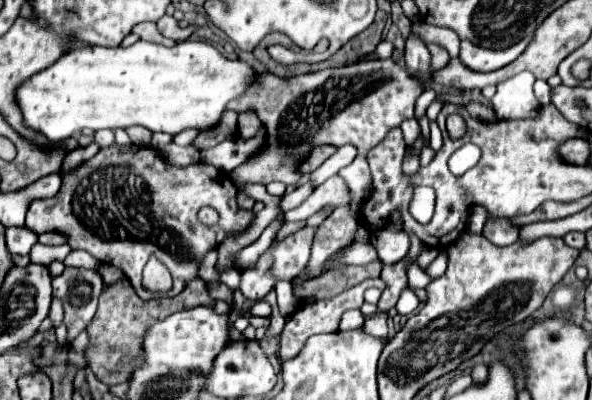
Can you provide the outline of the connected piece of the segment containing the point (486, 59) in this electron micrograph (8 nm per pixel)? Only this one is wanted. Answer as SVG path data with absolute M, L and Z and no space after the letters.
M534 34L526 36L524 40L520 40L518 44L510 46L510 48L502 48L502 50L482 48L482 46L472 44L470 40L464 40L460 46L460 60L476 72L492 72L492 70L498 70L498 68L510 64L512 60L516 60L526 50L532 36Z

